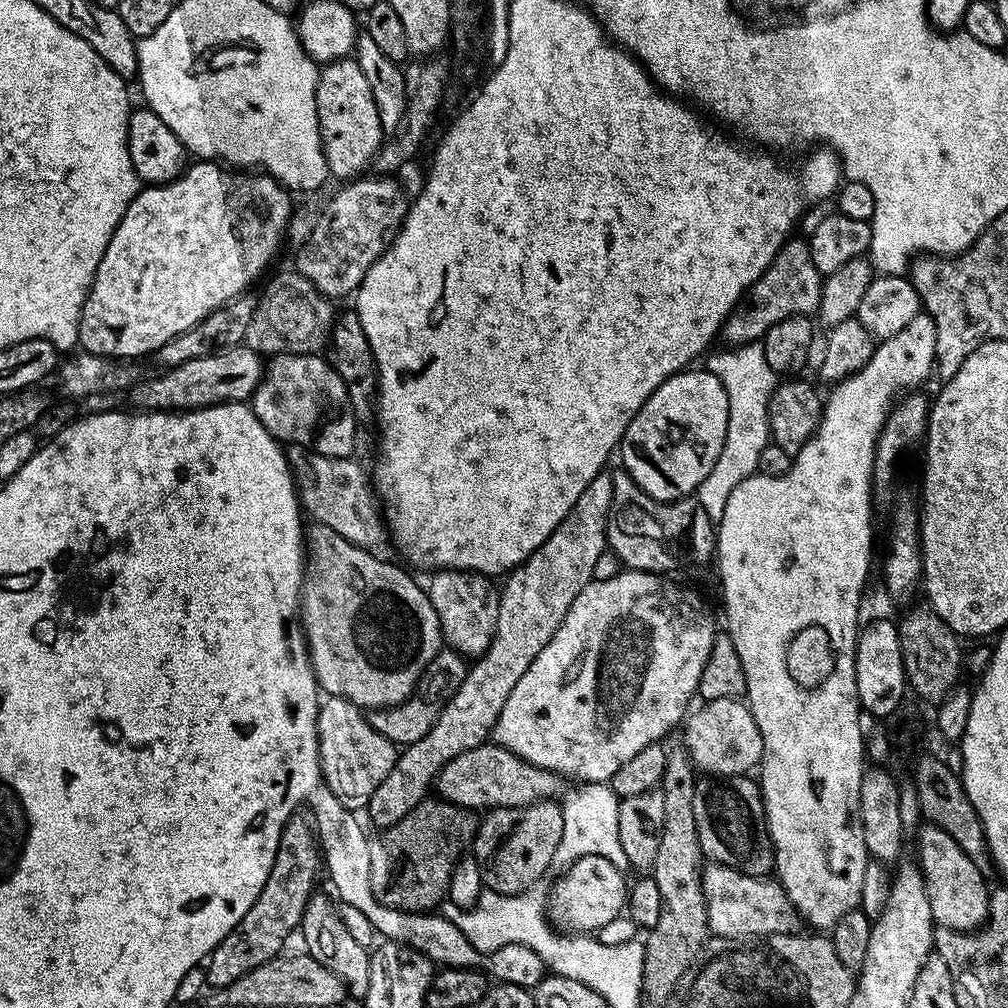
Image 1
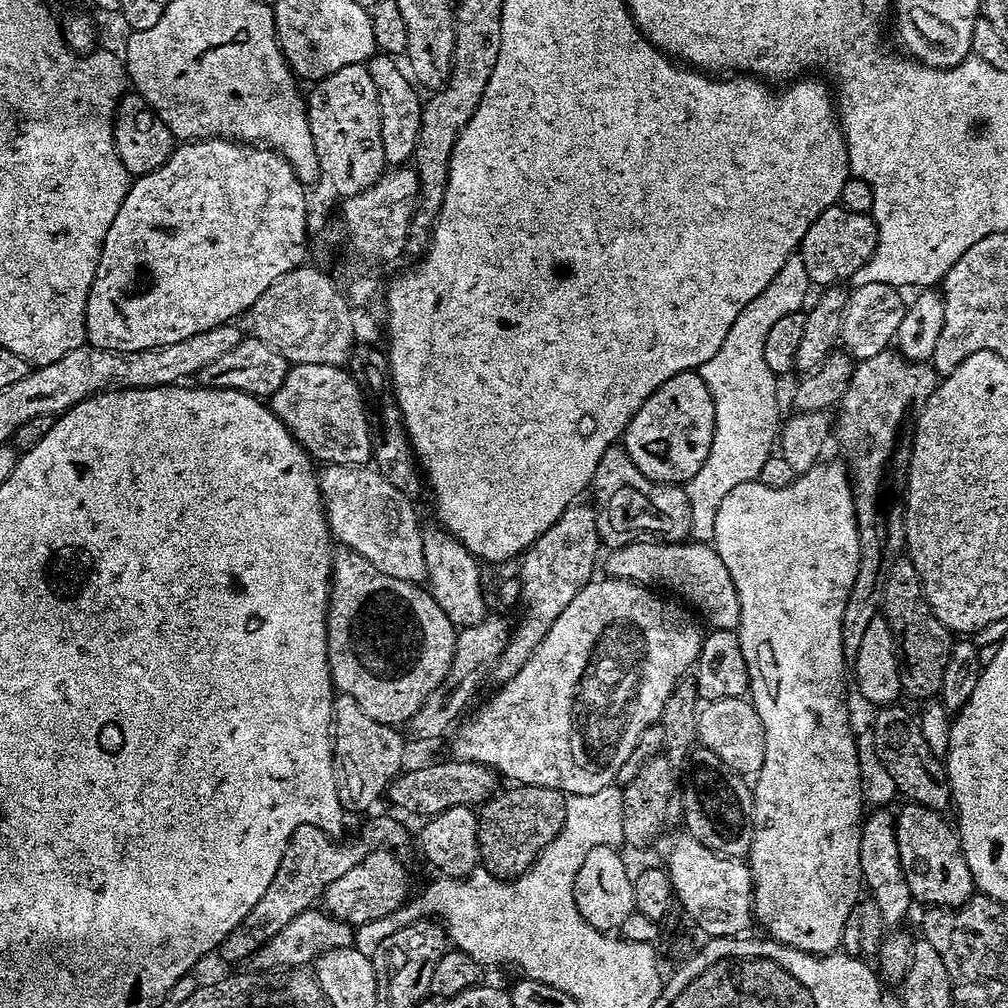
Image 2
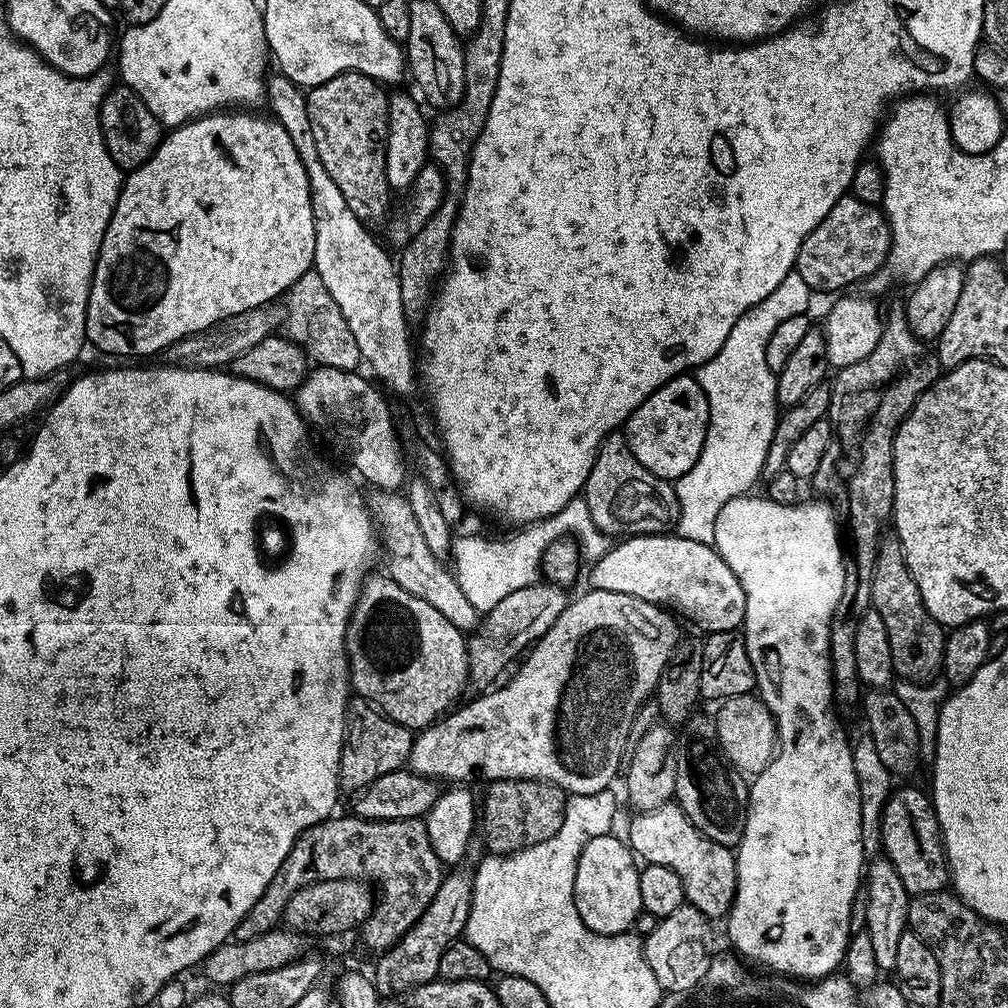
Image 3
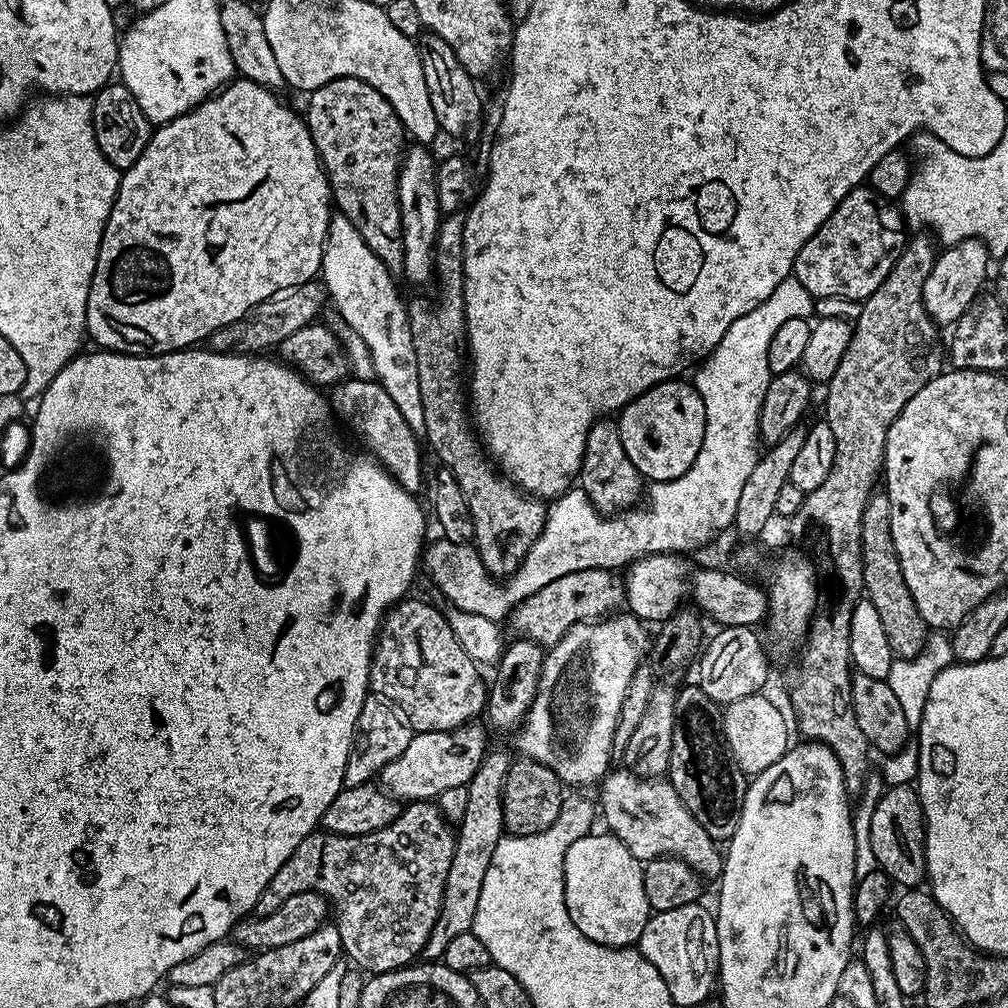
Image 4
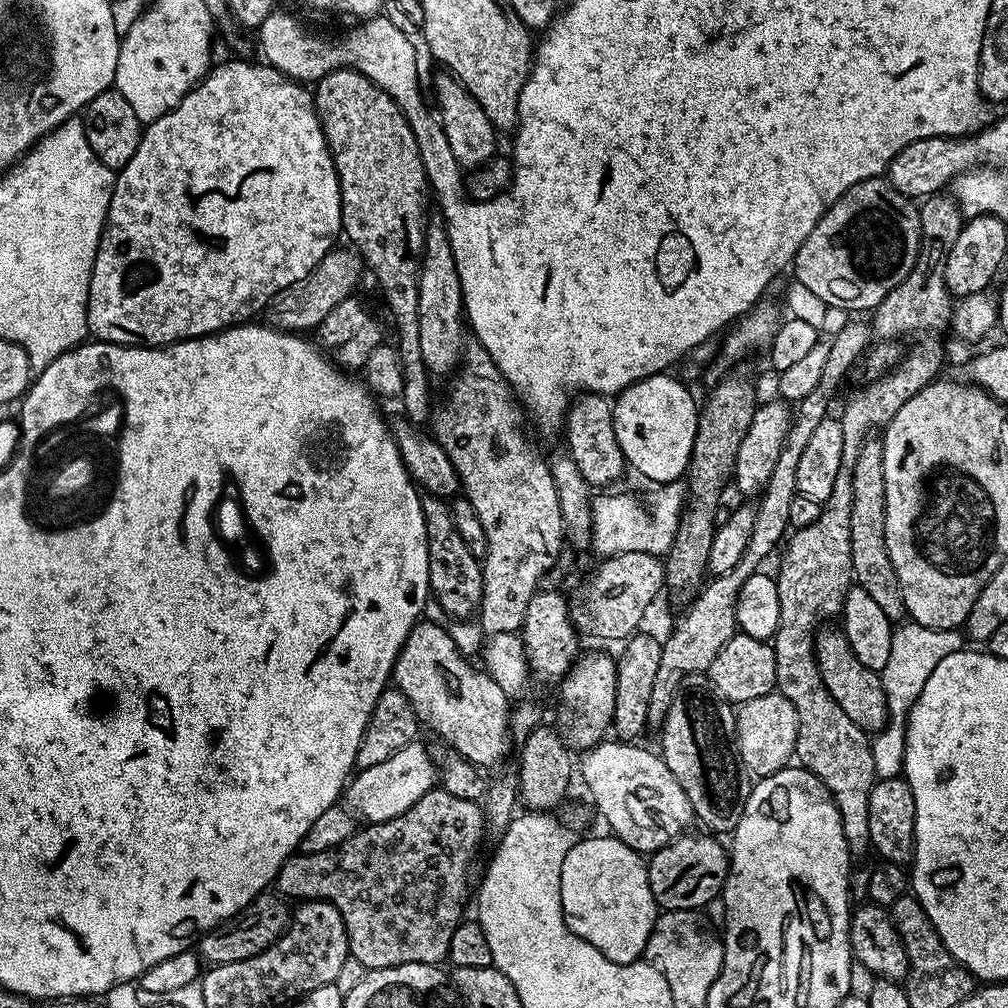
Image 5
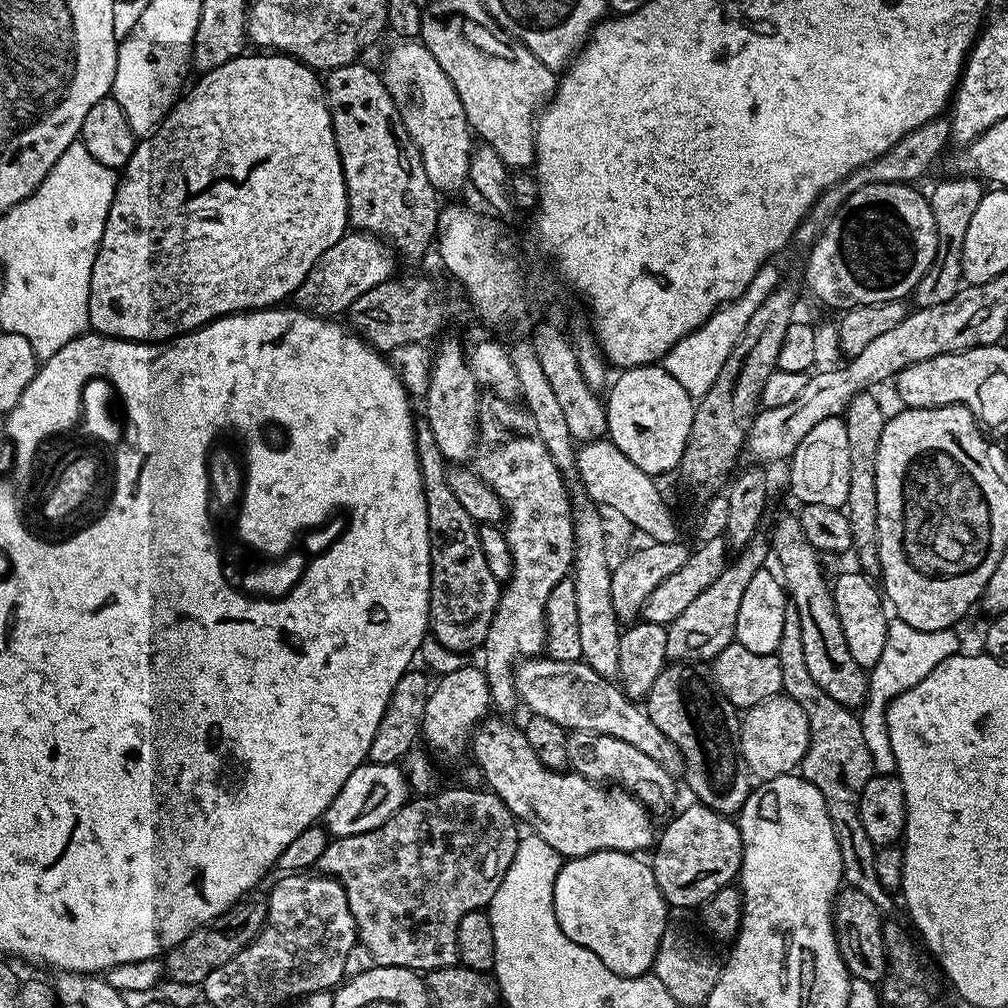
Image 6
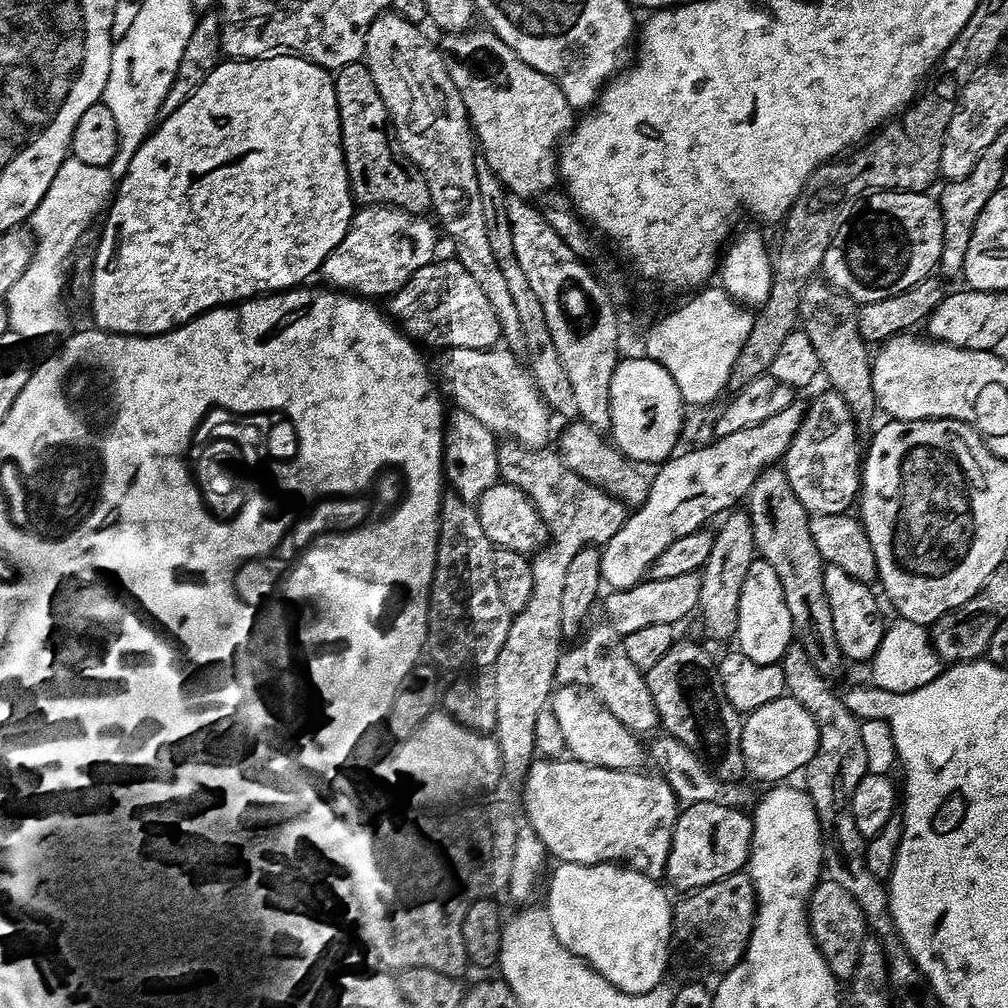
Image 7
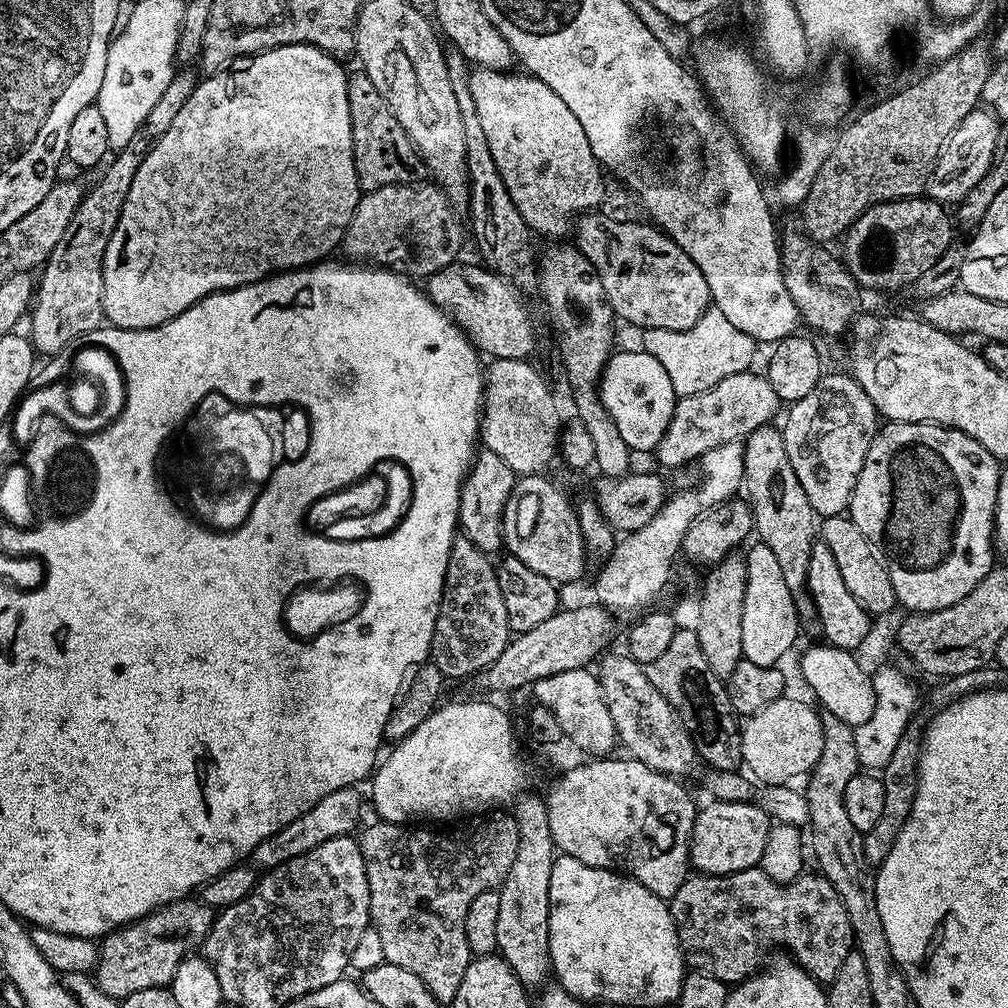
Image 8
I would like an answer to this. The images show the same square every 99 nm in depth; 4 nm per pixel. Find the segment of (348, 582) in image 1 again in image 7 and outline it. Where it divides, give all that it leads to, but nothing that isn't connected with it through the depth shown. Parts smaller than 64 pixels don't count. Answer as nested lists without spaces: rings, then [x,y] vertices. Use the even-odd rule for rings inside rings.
[[[537,758],[532,761],[530,770],[524,775],[522,787],[524,787],[524,817],[538,838],[542,838],[542,846],[546,846],[549,857],[555,858],[562,864],[611,864],[613,862],[630,862],[631,867],[637,868],[642,874],[653,878],[665,875],[664,867],[670,858],[670,848],[674,838],[674,826],[676,818],[682,808],[678,803],[674,790],[666,783],[660,774],[644,772],[645,770],[614,770],[606,766],[590,766],[586,762],[578,762],[571,758]]]

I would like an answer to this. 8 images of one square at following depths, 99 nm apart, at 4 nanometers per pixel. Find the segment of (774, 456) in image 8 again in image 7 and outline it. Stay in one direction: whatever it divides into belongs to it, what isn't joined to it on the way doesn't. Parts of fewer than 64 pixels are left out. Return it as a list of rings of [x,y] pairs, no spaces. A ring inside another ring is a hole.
[[[773,466],[761,473],[748,495],[746,511],[754,526],[754,542],[758,556],[774,566],[793,620],[795,639],[806,650],[810,662],[825,678],[833,678],[846,664],[844,651],[838,646],[838,634],[834,634],[834,614],[830,614],[830,602],[824,585],[824,559],[810,538],[810,513],[798,501],[790,489],[783,469]]]

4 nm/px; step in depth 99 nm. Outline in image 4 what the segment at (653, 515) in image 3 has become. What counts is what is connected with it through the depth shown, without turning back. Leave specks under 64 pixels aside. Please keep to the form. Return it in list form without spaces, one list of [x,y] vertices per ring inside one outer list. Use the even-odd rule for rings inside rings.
[[[601,418],[592,425],[586,438],[584,465],[580,467],[578,484],[584,489],[593,506],[605,514],[626,512],[641,503],[646,481],[634,466],[634,462],[630,462],[622,446],[619,423],[615,419]]]

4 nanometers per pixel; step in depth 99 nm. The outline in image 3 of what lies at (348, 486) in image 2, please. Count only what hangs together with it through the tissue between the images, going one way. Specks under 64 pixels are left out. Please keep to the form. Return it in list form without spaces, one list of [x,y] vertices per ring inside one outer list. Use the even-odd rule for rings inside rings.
[[[379,490],[371,494],[373,496],[367,497],[366,504],[373,516],[381,545],[383,549],[384,546],[386,548],[387,575],[402,589],[424,602],[429,602],[443,617],[454,623],[456,629],[465,634],[475,631],[479,627],[480,613],[467,601],[466,594],[462,593],[451,569],[430,551],[420,527],[416,524],[407,495]]]

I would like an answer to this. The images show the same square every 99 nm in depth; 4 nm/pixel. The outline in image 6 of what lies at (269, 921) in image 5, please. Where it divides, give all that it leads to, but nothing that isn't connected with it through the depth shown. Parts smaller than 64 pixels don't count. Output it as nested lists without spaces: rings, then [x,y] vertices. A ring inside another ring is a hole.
[[[260,890],[247,892],[237,904],[225,910],[221,916],[214,918],[208,924],[204,924],[198,930],[194,930],[185,940],[178,946],[174,946],[166,953],[166,976],[167,979],[174,982],[190,983],[197,986],[203,985],[206,977],[208,977],[218,966],[226,966],[226,962],[230,962],[230,958],[234,958],[234,954],[238,954],[246,946],[250,946],[250,942],[254,942],[254,938],[264,929],[264,923],[268,917],[268,897]]]

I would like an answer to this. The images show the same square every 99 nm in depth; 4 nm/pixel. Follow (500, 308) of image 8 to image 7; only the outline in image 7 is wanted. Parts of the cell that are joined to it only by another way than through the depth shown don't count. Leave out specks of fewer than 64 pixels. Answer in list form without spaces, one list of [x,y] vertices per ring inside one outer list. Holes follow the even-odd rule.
[[[437,258],[422,266],[422,270],[414,270],[412,277],[387,297],[386,312],[404,335],[421,345],[429,344],[435,350],[482,350],[497,347],[502,340],[494,306],[490,306],[486,293],[478,287],[470,270],[466,270],[466,266],[455,258]]]

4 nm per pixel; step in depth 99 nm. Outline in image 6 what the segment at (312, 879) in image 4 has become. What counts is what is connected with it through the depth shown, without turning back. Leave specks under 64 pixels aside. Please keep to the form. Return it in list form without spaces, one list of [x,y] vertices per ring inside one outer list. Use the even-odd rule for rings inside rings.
[[[463,786],[455,787],[448,788],[445,792],[436,790],[431,794],[420,794],[409,799],[408,803],[402,805],[390,819],[374,830],[354,834],[353,836],[337,836],[329,839],[326,850],[322,850],[322,858],[318,858],[316,868],[323,875],[337,880],[346,890],[346,902],[350,902],[350,914],[354,914],[359,943],[364,944],[366,950],[370,950],[370,954],[374,954],[374,962],[379,967],[398,966],[399,968],[411,968],[421,974],[427,974],[439,968],[449,968],[457,964],[458,922],[462,922],[462,918],[466,918],[466,914],[487,909],[489,902],[494,898],[494,890],[498,890],[501,876],[506,874],[510,862],[514,862],[514,854],[520,845],[522,832],[519,832],[521,829],[518,827],[518,821],[512,815],[511,810],[504,805],[502,798],[498,798],[491,790]]]

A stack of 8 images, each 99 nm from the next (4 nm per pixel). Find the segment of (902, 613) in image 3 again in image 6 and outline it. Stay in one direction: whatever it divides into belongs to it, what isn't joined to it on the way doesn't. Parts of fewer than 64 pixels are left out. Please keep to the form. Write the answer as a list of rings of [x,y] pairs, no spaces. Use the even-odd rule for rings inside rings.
[[[871,391],[860,392],[849,402],[843,414],[846,439],[850,441],[850,494],[846,511],[850,522],[854,557],[861,569],[868,574],[879,573],[878,554],[878,486],[876,485],[876,463],[878,462],[878,442],[882,442],[882,430],[886,413]]]

